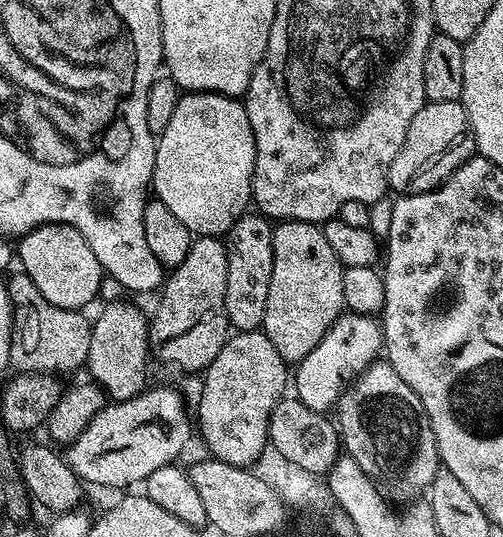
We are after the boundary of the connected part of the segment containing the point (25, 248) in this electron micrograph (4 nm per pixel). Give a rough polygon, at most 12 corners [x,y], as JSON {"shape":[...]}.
{"shape":[[47,222],[19,239],[19,269],[67,310],[106,275],[86,236]]}

